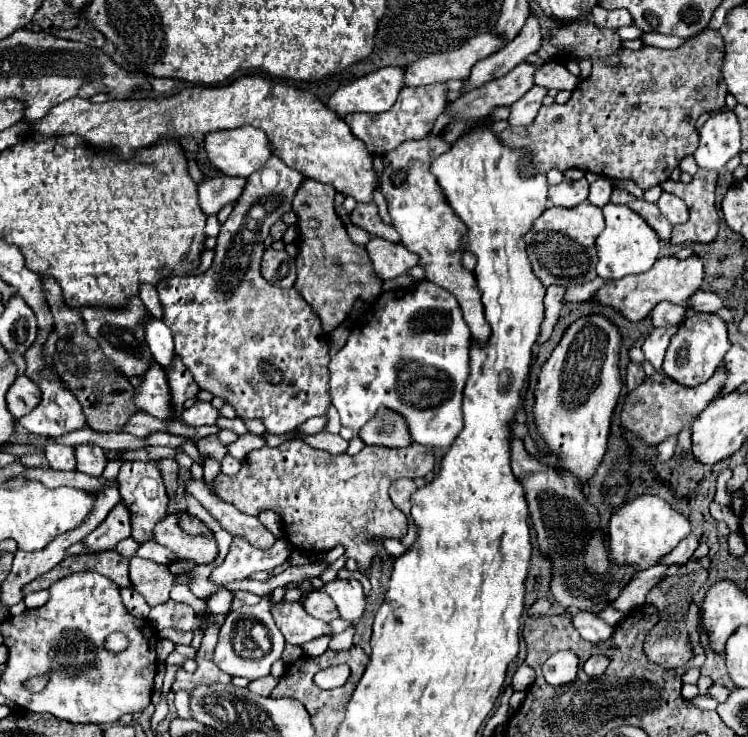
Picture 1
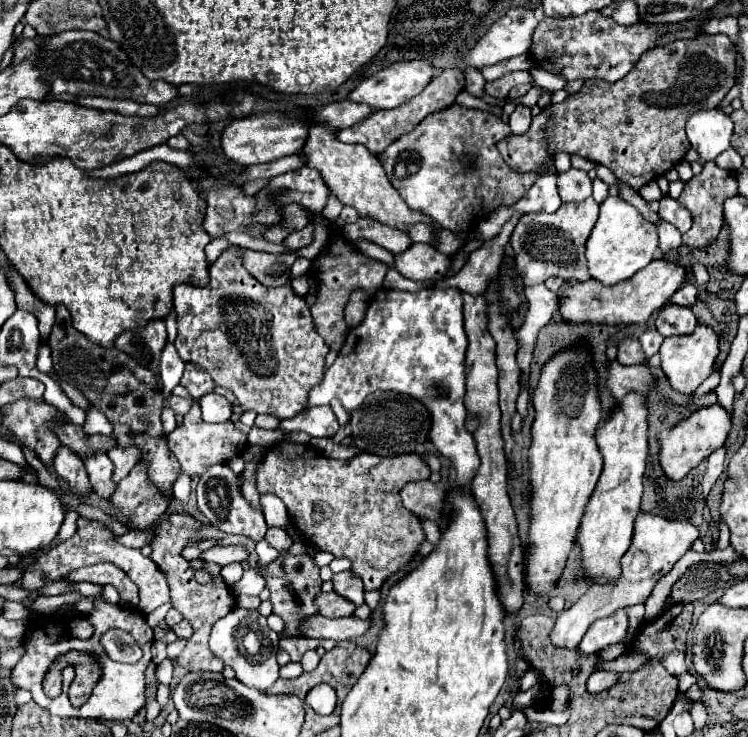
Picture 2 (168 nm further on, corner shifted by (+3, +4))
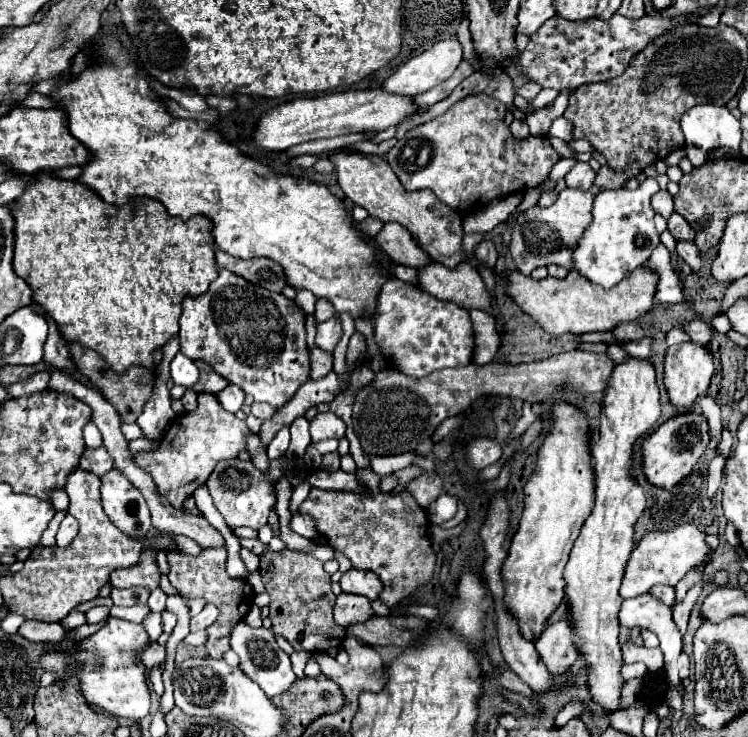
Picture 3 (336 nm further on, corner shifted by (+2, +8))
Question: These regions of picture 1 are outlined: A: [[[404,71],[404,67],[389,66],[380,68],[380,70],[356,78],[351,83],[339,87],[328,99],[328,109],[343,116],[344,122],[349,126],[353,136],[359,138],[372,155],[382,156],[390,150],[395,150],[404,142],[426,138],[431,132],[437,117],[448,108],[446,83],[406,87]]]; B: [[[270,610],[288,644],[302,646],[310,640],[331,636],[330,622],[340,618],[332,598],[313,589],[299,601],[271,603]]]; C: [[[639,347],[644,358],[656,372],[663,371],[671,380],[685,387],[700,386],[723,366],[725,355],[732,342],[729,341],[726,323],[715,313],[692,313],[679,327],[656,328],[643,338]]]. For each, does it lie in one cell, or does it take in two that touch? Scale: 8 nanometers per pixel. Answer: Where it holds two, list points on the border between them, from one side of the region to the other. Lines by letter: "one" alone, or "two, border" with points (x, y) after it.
A: two, border (405, 87), (399, 91), (394, 102), (386, 111), (380, 113), (357, 111), (343, 116)
B: two, border (300, 600), (303, 608), (311, 616), (329, 623)
C: two, border (678, 327), (666, 347), (661, 363), (662, 370)

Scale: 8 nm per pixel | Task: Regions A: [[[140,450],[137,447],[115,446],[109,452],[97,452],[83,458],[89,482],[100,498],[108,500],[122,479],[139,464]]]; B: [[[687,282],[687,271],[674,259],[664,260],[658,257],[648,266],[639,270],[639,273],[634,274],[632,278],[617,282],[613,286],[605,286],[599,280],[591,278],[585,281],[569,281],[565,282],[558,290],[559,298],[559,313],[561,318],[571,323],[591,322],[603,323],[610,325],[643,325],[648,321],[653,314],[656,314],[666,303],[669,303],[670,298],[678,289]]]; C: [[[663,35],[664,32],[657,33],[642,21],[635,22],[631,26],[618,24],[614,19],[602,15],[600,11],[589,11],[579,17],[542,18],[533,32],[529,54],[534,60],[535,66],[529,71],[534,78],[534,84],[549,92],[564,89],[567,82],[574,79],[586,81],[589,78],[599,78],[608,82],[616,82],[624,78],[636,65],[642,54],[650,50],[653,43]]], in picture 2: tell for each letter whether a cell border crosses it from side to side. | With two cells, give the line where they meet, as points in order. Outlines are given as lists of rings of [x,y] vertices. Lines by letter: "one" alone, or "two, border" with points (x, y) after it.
A: two, border (107, 453), (107, 457), (113, 466), (110, 479), (116, 485)
B: one
C: two, border (535, 66), (539, 65), (555, 74), (560, 74), (567, 81)

